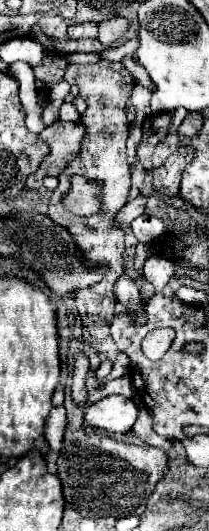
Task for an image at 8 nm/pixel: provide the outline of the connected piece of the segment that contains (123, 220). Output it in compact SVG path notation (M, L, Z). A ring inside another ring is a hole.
M140 192L134 200L130 200L130 202L128 202L120 212L118 212L118 216L116 216L116 224L118 224L120 228L130 226L130 224L132 224L132 220L144 212L146 202L148 202L148 194Z

